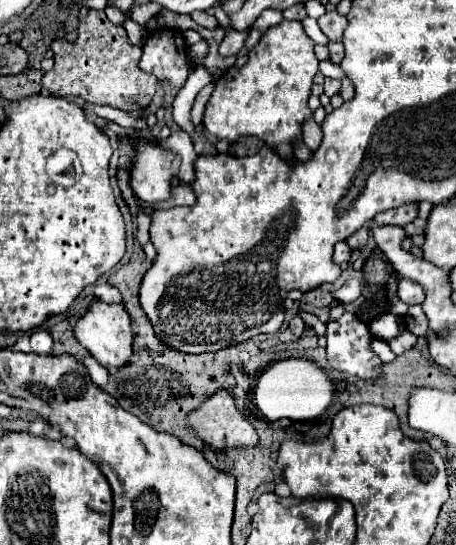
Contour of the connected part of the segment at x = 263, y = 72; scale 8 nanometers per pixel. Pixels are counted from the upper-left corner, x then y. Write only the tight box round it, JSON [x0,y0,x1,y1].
[202,21,318,163]

